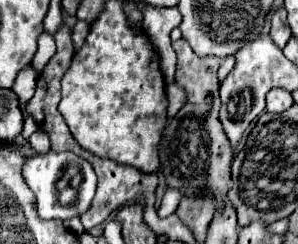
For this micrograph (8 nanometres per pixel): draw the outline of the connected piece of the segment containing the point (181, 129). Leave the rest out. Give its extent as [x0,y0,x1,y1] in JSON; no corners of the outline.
[160,38,234,212]

